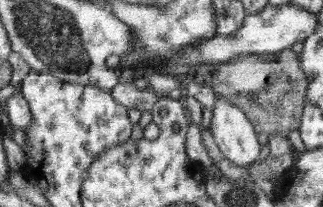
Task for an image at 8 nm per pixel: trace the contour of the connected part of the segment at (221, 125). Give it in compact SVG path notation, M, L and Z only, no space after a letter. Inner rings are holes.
M215 96L210 131L219 150L237 166L248 167L259 156L261 146L245 112L221 96Z

